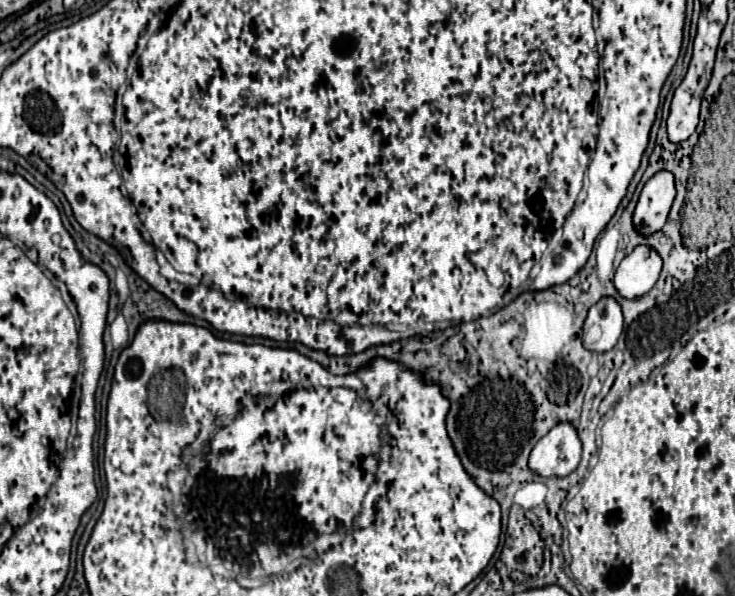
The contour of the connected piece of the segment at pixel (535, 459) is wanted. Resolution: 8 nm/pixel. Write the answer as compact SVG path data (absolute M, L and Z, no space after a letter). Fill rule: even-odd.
M571 423L553 427L531 451L529 469L539 477L567 477L581 459L581 441Z

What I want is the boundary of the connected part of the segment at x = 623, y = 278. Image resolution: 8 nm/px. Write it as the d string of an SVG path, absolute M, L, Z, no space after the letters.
M645 245L635 247L633 253L627 255L615 271L613 283L617 293L625 299L639 299L647 295L657 283L661 263L661 257L653 249Z

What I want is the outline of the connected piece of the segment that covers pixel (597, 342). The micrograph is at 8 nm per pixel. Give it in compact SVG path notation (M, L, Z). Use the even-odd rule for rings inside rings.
M605 297L595 303L583 325L583 347L591 353L607 353L617 345L623 331L623 313L615 299Z

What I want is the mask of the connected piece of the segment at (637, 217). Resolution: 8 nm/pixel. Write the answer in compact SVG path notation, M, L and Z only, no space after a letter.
M659 171L659 175L653 175L637 201L637 207L633 211L633 227L643 233L645 237L657 233L663 229L669 209L675 199L675 181L669 171Z

